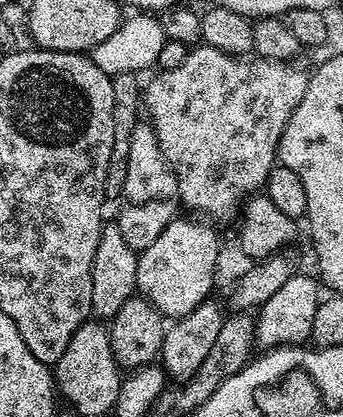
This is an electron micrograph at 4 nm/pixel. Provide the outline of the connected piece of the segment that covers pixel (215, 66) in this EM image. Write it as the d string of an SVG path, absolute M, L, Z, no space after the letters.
M201 43L188 50L186 58L183 59L183 63L180 63L179 67L172 68L171 70L160 70L157 75L158 77L150 79L149 85L147 81L147 84L144 86L143 109L146 114L149 112L149 117L147 117L148 124L153 126L159 147L163 151L167 163L173 168L173 174L177 177L182 206L186 210L188 208L194 209L197 212L194 214L204 215L206 218L214 217L214 219L209 218L214 222L229 221L233 216L234 220L246 200L254 196L264 186L265 181L269 178L269 172L272 171L274 165L278 164L277 148L281 142L281 136L287 127L287 119L291 119L295 107L299 107L299 99L303 99L303 91L307 91L309 73L306 70L301 70L297 63L271 61L268 59L250 59L245 55L224 53L215 47Z

